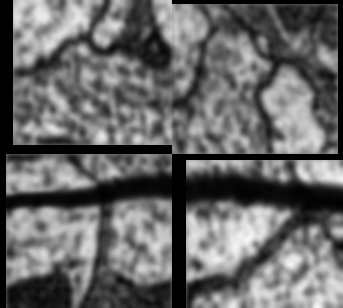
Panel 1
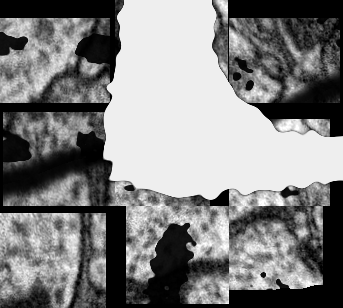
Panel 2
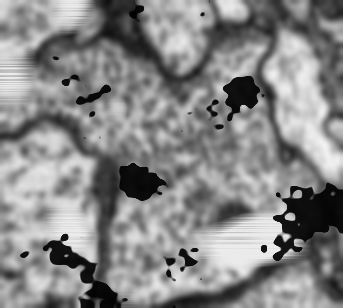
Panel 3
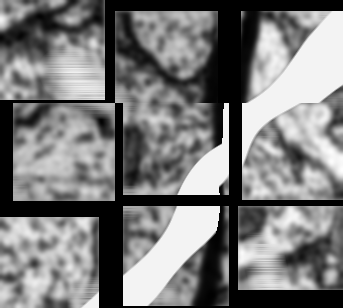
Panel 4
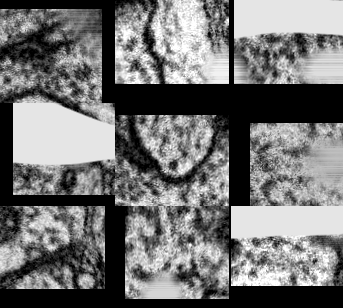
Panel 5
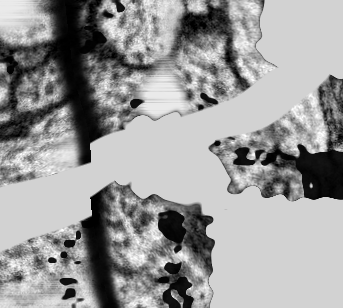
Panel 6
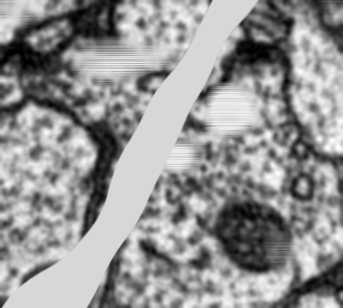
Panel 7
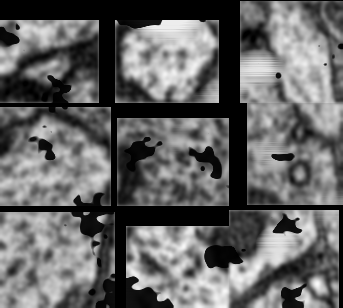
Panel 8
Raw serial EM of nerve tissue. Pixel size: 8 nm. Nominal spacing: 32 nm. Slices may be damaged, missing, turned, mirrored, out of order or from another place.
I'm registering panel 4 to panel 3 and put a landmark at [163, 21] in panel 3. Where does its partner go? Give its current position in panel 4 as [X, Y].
[159, 26]

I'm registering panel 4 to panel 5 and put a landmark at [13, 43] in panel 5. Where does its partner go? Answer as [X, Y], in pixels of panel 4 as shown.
[8, 28]

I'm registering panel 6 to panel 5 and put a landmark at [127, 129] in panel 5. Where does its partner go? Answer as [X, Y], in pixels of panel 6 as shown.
[89, 21]

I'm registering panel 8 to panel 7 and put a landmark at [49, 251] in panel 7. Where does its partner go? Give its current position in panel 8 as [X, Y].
[74, 274]

